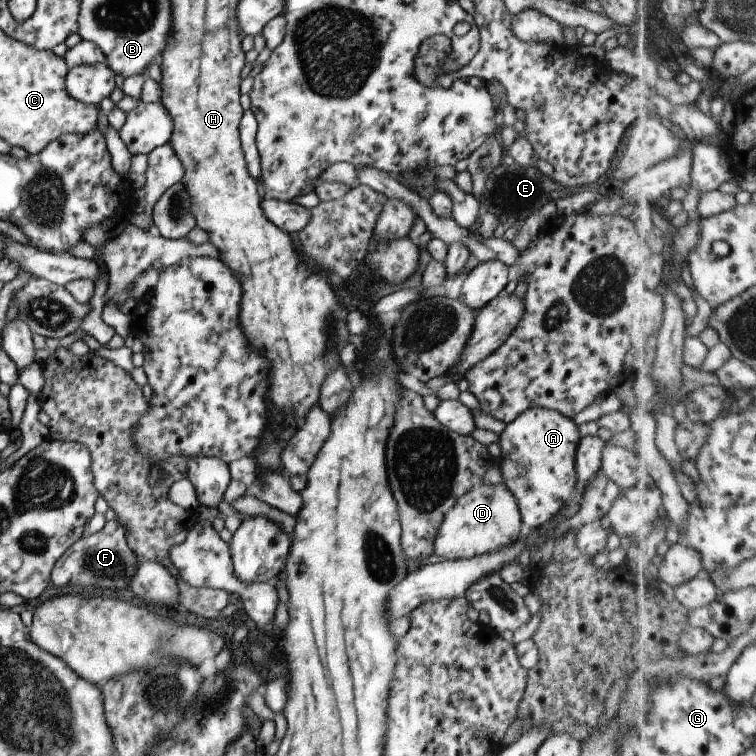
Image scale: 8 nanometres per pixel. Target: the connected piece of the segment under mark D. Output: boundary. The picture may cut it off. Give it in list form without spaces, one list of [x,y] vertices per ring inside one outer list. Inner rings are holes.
[[[480,483],[464,493],[444,515],[432,541],[431,554],[443,561],[471,559],[513,543],[522,530],[516,501],[509,490],[502,483]]]

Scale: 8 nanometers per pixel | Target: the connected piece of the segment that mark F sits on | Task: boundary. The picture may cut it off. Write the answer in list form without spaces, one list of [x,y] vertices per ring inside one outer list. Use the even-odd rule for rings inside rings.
[[[115,520],[105,523],[97,533],[82,538],[61,554],[51,568],[51,584],[57,588],[77,584],[97,585],[104,591],[127,589],[138,559],[128,548],[124,537],[125,530]]]

